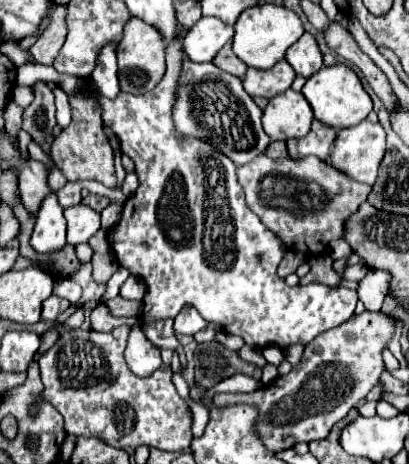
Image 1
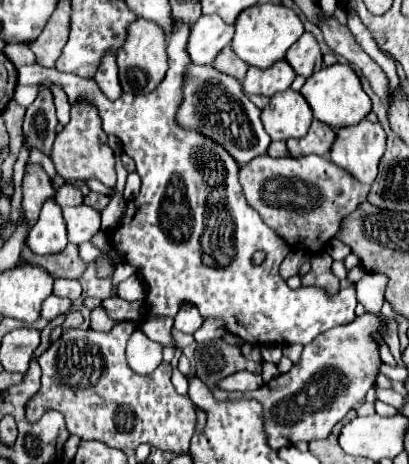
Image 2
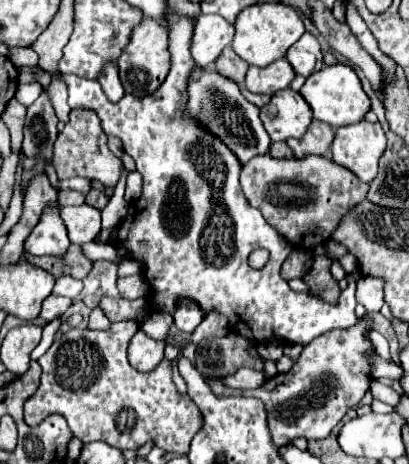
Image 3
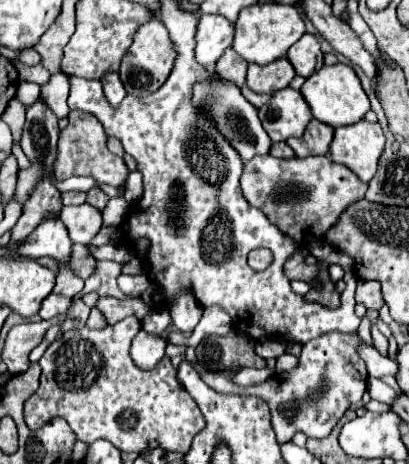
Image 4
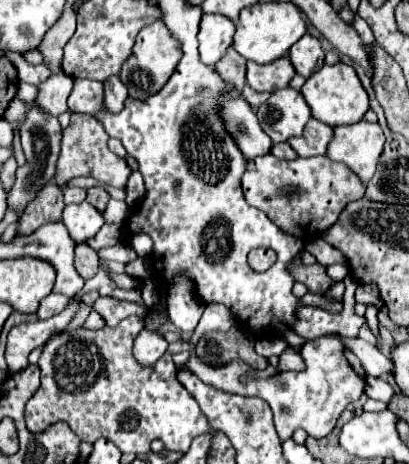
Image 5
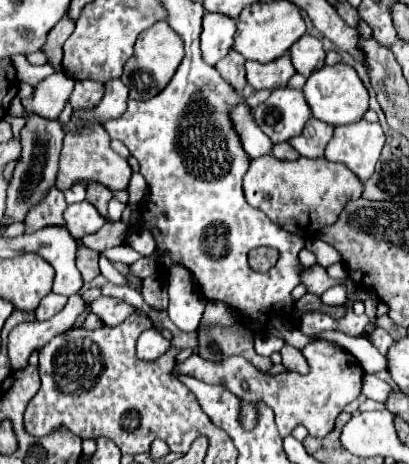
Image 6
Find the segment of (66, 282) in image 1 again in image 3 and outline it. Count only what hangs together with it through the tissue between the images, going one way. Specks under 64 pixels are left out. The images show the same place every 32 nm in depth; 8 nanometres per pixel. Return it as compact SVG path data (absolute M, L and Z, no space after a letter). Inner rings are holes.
M60 276L56 278L56 286L54 286L54 294L60 296L68 296L68 298L78 298L78 294L82 292L82 280L76 280L72 276Z

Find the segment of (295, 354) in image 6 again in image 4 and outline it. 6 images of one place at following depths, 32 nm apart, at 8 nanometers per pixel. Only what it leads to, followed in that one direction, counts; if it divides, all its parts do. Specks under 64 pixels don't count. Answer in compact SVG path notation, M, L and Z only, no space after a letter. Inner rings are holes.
M284 352L280 358L278 358L278 362L276 362L276 372L286 372L286 370L294 370L298 366L298 356L294 356L294 354L288 354L288 352Z

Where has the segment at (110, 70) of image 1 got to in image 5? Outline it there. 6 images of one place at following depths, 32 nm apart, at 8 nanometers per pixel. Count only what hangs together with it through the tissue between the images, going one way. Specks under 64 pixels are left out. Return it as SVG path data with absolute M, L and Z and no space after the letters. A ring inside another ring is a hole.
M118 76L108 78L104 83L104 110L118 114L124 108L124 100L128 98L126 94L126 86L122 84L122 80Z

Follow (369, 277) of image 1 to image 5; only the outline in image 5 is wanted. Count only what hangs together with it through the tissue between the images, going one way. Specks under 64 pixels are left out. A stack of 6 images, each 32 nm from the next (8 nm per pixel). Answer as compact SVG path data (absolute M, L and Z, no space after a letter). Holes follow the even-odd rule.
M362 284L358 286L358 290L356 290L356 302L362 302L362 304L372 304L372 306L376 306L376 308L380 308L382 306L382 302L380 302L380 298L378 298L380 294L376 292L376 288L372 288L372 284L368 284L368 288L364 288Z

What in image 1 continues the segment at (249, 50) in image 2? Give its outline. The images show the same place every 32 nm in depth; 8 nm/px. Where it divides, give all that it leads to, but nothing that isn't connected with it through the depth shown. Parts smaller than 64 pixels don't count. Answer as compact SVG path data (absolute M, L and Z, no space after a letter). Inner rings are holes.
M256 4L248 10L244 10L238 20L236 20L236 34L232 40L234 54L246 62L252 68L272 68L276 62L284 60L286 50L304 34L302 22L296 16L296 12L288 10L286 6L276 6L276 4Z

